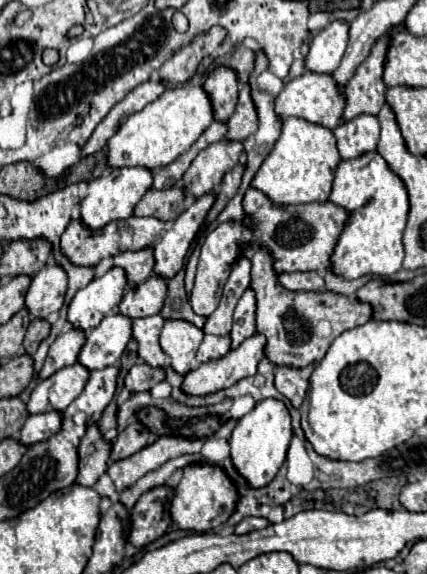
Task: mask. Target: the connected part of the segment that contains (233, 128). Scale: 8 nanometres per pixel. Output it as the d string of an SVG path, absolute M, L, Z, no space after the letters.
M248 84L242 88L240 96L238 96L238 104L234 114L228 120L228 134L226 140L232 142L242 142L246 140L250 134L256 132L258 128L258 120L256 120L256 108L252 108L252 100L250 100L250 88Z

